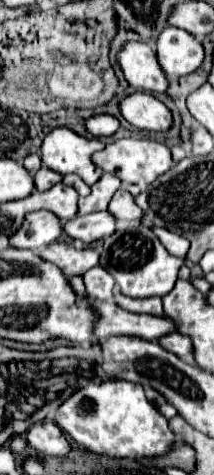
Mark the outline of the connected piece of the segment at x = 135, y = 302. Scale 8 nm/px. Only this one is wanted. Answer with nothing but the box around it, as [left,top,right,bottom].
[114,293,162,315]

